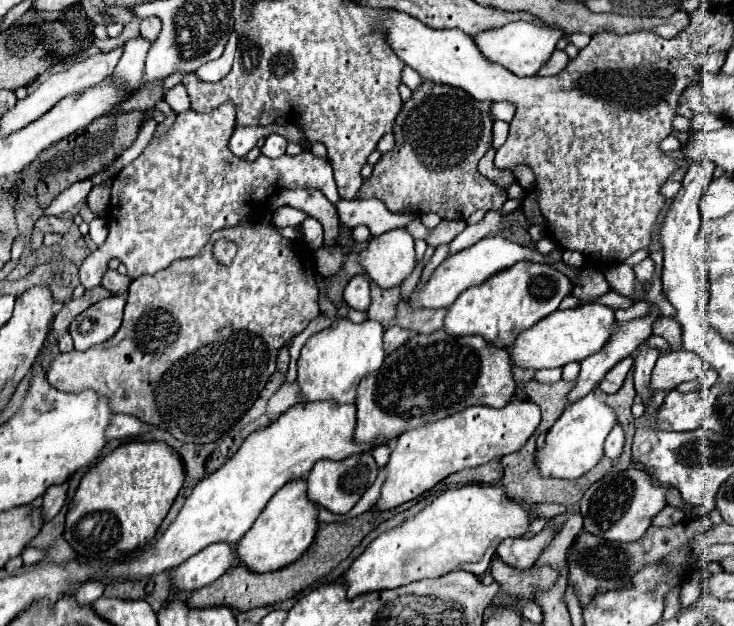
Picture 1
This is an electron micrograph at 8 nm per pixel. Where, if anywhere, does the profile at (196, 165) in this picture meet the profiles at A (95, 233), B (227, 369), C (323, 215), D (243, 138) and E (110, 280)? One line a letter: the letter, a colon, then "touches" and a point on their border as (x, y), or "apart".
A: touches (104, 241)
B: touches (200, 251)
C: touches (298, 187)
D: touches (228, 145)
E: touches (103, 274)

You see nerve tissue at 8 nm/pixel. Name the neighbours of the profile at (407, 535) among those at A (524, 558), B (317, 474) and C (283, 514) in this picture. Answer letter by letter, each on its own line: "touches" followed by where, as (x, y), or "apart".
A: touches (504, 539)
B: apart
C: apart

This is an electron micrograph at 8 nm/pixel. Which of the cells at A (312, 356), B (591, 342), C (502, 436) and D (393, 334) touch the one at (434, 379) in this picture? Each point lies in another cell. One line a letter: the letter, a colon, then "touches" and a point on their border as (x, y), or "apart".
A: touches (368, 375)
B: touches (510, 357)
C: touches (452, 414)
D: touches (399, 346)

